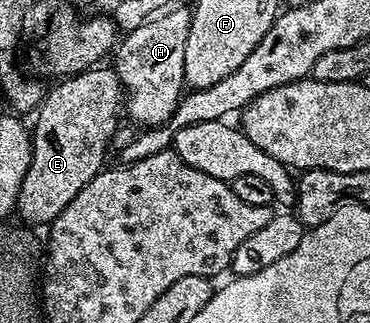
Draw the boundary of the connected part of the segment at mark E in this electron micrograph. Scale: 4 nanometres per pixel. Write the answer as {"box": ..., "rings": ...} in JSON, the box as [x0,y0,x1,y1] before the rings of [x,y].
{"box":[17,64,124,223],"rings":[[[107,64],[64,78],[44,93],[37,107],[39,119],[30,131],[32,162],[21,182],[17,203],[17,214],[24,223],[54,222],[73,196],[99,175],[105,166],[103,157],[109,154],[110,138],[121,125],[119,114],[121,118],[124,106],[119,73]]]}

